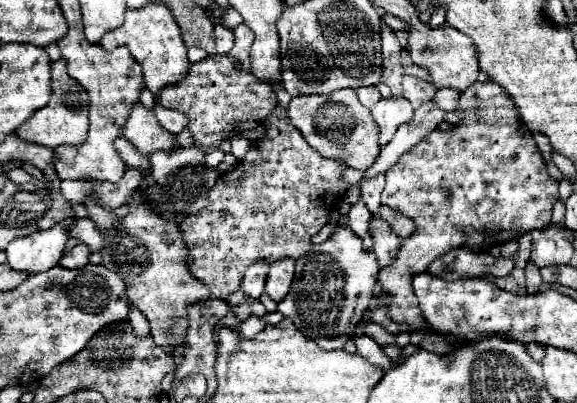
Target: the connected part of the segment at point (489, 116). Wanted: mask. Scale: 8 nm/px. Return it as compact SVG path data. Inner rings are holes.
M494 82L476 84L476 92L464 92L460 98L458 110L464 112L464 118L452 132L432 132L412 150L400 156L400 160L386 172L386 188L382 192L382 204L392 210L400 210L404 216L412 218L418 226L416 234L404 238L402 248L394 264L386 266L378 274L382 292L390 298L386 304L386 314L396 324L408 324L412 330L426 330L426 336L420 342L420 348L436 352L438 356L452 350L452 344L432 332L428 322L422 316L418 298L412 288L414 274L426 272L426 266L454 248L468 248L474 252L486 252L494 246L518 238L516 234L526 234L530 230L548 228L552 218L552 206L558 198L558 182L548 176L546 162L532 138L532 134L522 124L516 104L512 98Z

